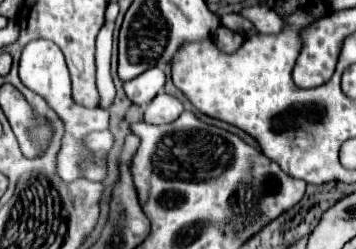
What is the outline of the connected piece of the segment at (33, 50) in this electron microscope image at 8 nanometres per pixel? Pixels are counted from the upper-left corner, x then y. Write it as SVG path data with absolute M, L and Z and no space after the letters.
M33 40L29 42L25 48L23 48L23 54L21 54L21 60L19 60L19 78L21 82L37 92L39 96L45 98L45 102L57 112L57 116L63 120L63 126L65 126L65 134L63 134L63 140L61 140L61 148L59 148L59 154L57 154L57 174L65 180L65 182L71 182L75 178L81 176L81 170L75 162L79 162L83 156L85 156L85 150L83 150L83 144L81 144L81 138L89 132L95 132L95 130L107 130L109 126L109 112L103 110L103 108L85 108L85 106L79 106L73 98L71 98L71 80L69 80L69 70L67 70L67 64L65 64L65 58L63 58L63 52L59 50L59 46L55 46L53 42L47 42L47 40Z

